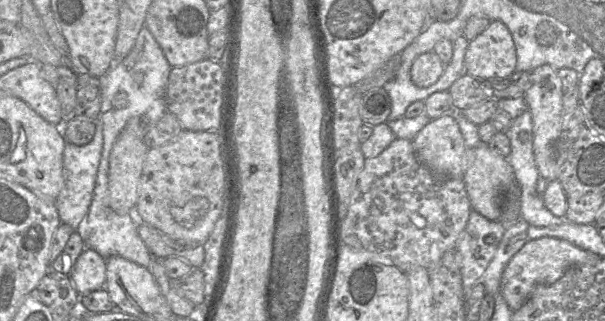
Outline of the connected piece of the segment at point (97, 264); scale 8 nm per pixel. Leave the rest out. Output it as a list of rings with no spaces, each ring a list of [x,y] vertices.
[[[85,248],[69,275],[80,296],[100,290],[106,282],[106,259],[91,248]]]

